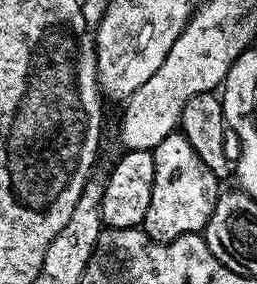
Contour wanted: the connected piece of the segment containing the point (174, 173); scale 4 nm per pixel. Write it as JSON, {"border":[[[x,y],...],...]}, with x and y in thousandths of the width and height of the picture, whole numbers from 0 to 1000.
{"border":[[[654,472],[591,525],[603,563],[603,634],[588,648],[588,718],[572,718],[572,761],[556,803],[611,852],[677,852],[716,824],[782,824],[852,694],[852,630],[774,563],[774,535],[743,521],[720,475]]]}

